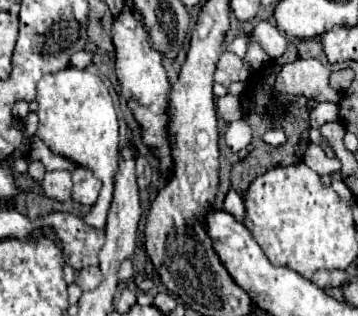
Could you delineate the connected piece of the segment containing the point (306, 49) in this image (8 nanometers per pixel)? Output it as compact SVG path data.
M318 39L296 41L296 47L298 47L300 57L316 57L316 59L320 59L322 63L328 63L328 61L326 61L326 55L324 55L324 49L322 49L322 43L320 43Z

